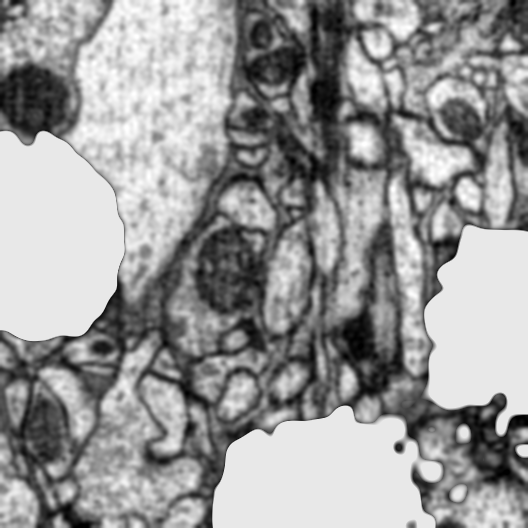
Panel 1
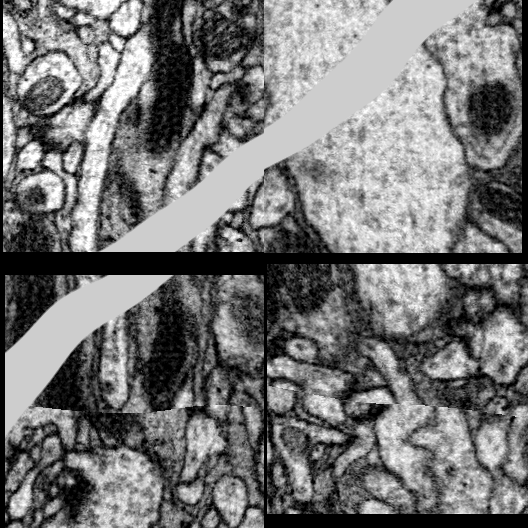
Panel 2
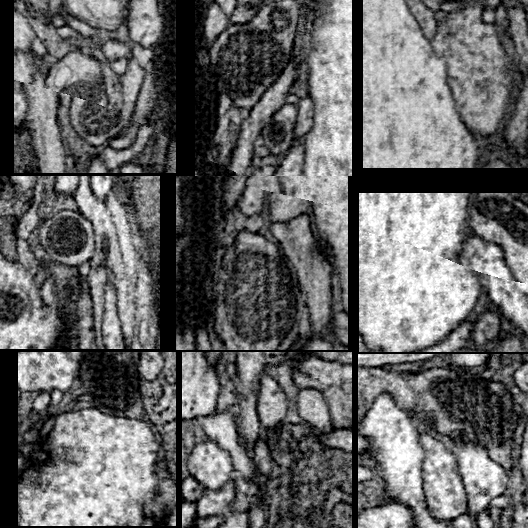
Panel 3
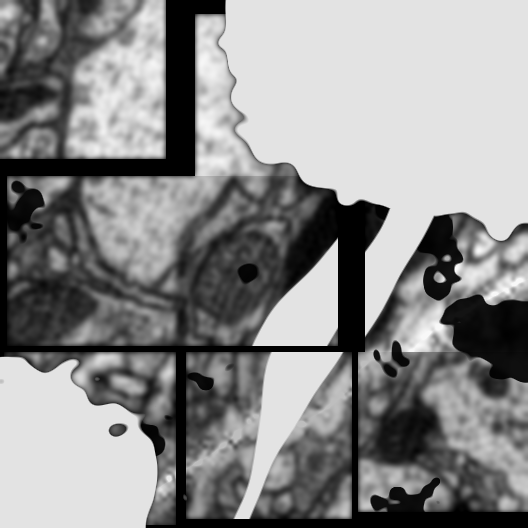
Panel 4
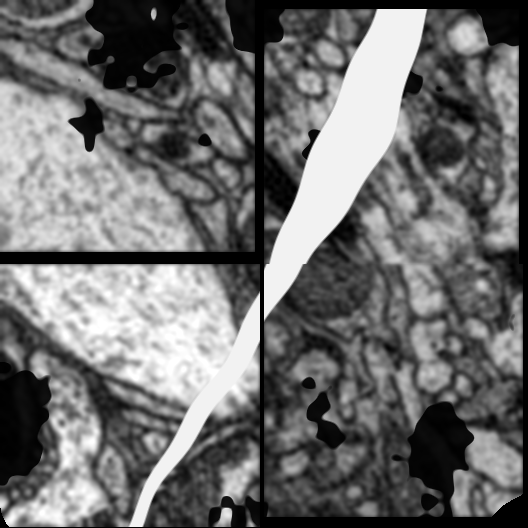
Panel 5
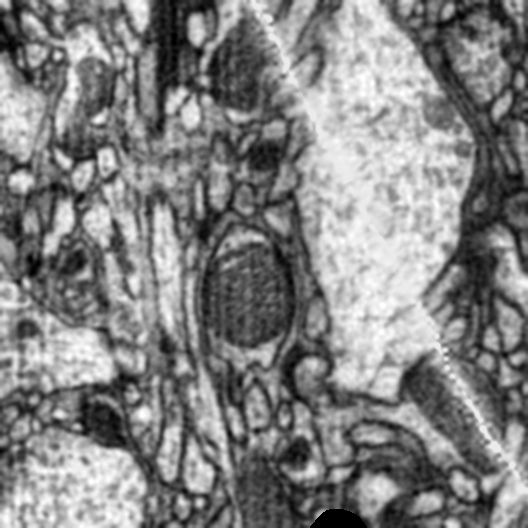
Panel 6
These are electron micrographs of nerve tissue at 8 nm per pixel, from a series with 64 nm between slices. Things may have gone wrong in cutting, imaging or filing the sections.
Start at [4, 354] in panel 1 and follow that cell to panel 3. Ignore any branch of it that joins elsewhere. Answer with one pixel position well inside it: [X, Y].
[526, 376]

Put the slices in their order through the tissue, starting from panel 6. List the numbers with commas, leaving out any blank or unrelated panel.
6, 5, 4, 3, 2, 1

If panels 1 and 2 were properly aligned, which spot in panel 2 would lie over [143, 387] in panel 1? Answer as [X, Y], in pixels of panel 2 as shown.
[389, 397]

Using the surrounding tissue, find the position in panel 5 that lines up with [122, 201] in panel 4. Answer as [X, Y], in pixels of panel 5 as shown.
[131, 342]

